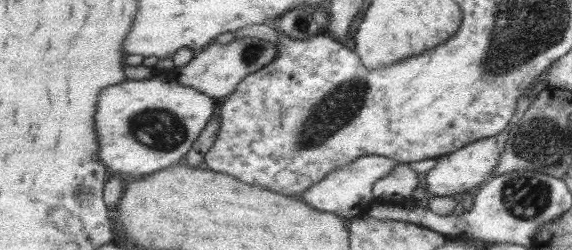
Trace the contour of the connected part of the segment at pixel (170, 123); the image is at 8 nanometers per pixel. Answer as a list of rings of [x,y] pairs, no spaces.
[[[172,73],[154,79],[134,81],[128,79],[122,85],[106,89],[100,97],[96,113],[100,135],[100,159],[108,169],[122,175],[150,175],[154,171],[180,163],[193,148],[192,145],[201,137],[202,131],[210,124],[216,109],[214,100],[209,94],[178,81],[178,77]]]

